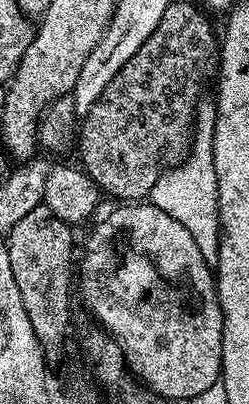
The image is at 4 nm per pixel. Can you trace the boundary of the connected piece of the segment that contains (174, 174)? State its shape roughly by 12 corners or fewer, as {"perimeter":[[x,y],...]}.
{"perimeter":[[199,101],[190,153],[156,180],[149,205],[218,265],[212,156],[217,101]]}

